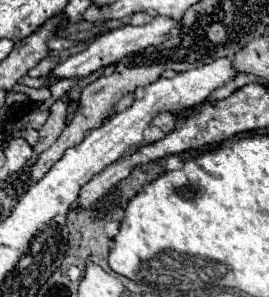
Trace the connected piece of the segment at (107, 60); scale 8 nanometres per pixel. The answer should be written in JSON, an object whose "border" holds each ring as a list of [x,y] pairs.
{"border":[[[155,16],[149,24],[145,26],[121,26],[117,30],[111,30],[111,32],[105,32],[103,36],[99,36],[95,42],[89,44],[87,50],[75,54],[75,56],[69,56],[67,60],[63,60],[61,64],[55,66],[55,70],[51,72],[51,78],[57,78],[57,80],[65,80],[65,78],[85,78],[85,76],[91,76],[93,72],[109,66],[109,64],[117,64],[123,56],[127,54],[133,54],[133,52],[139,52],[147,46],[153,46],[153,44],[159,44],[163,40],[169,38],[169,30],[175,26],[177,22],[167,18],[167,16]]]}

